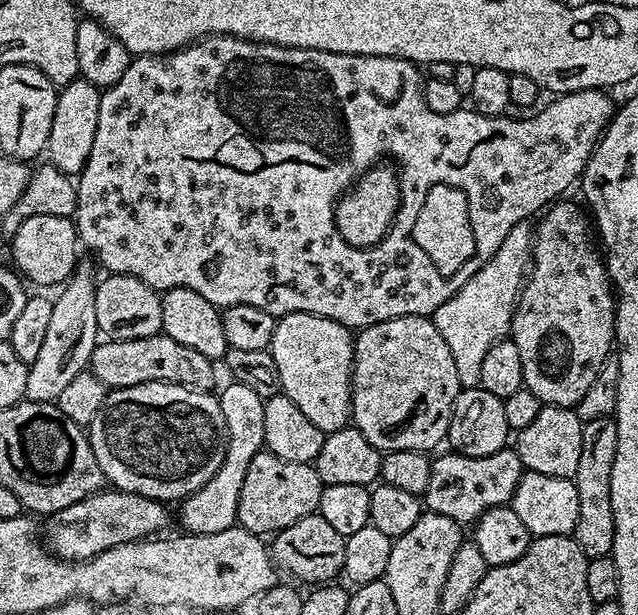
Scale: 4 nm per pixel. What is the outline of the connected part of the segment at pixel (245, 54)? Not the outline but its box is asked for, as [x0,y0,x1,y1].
[74,36,614,330]

